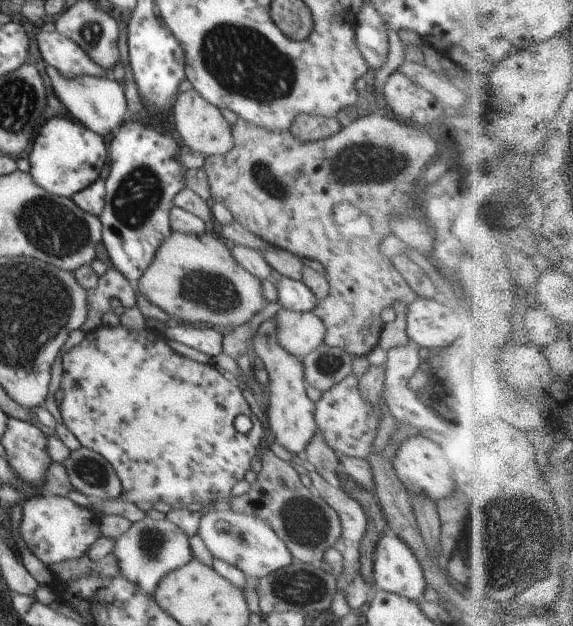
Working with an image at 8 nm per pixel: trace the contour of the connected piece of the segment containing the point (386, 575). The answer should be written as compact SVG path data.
M387 530L377 541L376 554L372 571L376 589L421 601L427 588L425 579L417 558L405 542Z

